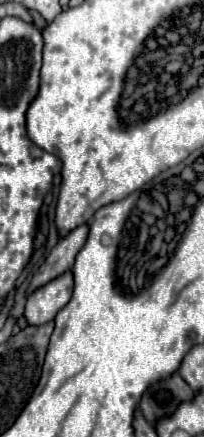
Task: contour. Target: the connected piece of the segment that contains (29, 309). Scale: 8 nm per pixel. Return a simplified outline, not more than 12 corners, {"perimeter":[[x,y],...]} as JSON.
{"perimeter":[[73,276],[51,280],[25,304],[31,326],[51,322],[71,300]]}

